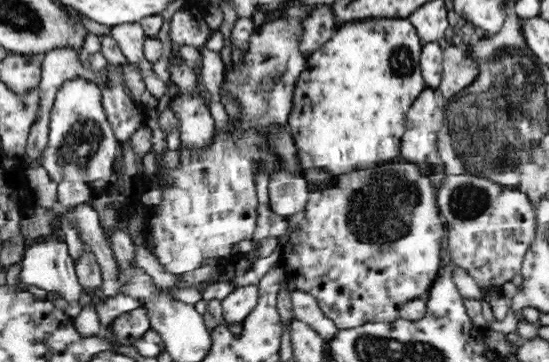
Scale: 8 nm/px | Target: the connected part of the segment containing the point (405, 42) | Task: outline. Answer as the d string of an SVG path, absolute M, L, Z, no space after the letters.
M408 18L357 20L343 24L343 26L337 28L331 40L325 42L318 51L313 52L306 60L306 67L299 73L298 79L295 81L293 104L291 104L291 110L289 111L287 129L291 132L298 150L309 154L315 168L323 169L334 177L367 168L375 168L376 165L383 163L397 161L400 156L399 142L401 142L401 134L405 132L405 112L409 110L409 106L413 104L413 100L419 96L419 92L425 90L427 87L420 67L421 52L422 44L420 37L416 32L415 26Z

